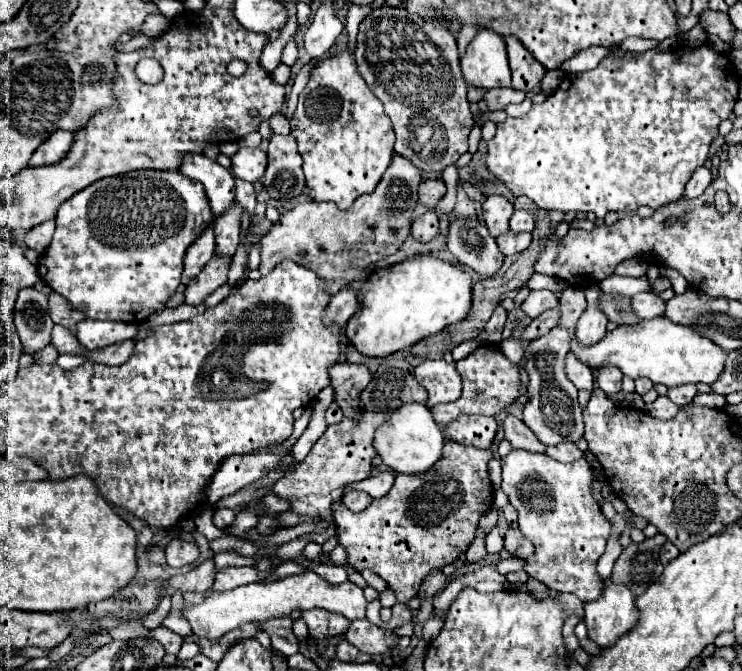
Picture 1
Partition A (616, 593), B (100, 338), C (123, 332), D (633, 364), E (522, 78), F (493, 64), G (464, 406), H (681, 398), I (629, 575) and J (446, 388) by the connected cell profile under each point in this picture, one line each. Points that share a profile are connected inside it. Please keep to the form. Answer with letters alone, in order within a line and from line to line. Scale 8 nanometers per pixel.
A
B C
D
E
F
G
H
I
J

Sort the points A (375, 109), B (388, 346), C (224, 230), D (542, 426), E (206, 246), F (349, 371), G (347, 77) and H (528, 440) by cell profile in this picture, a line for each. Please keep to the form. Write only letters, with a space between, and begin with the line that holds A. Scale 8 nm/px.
A G
B
C
D
E
F
H

